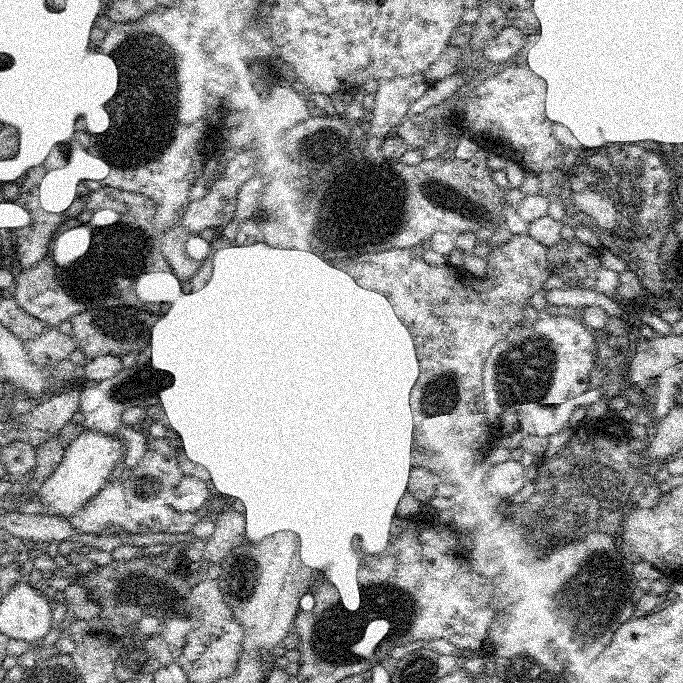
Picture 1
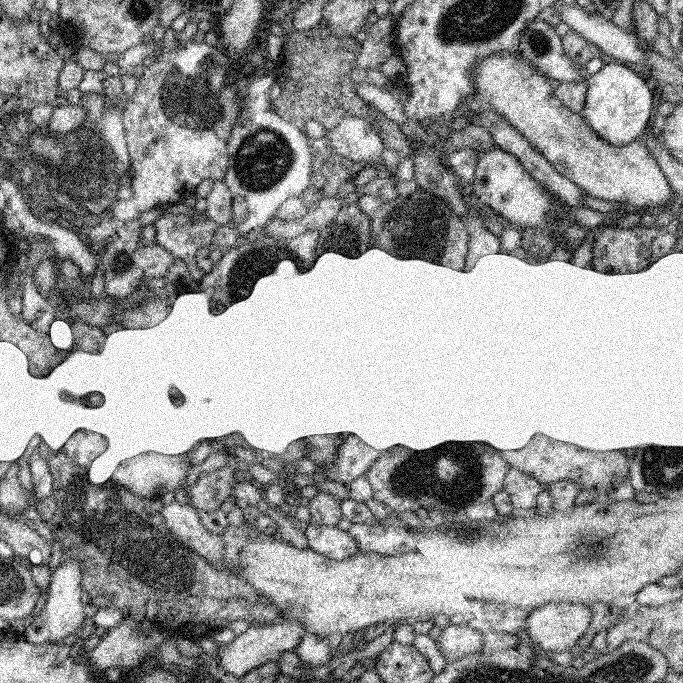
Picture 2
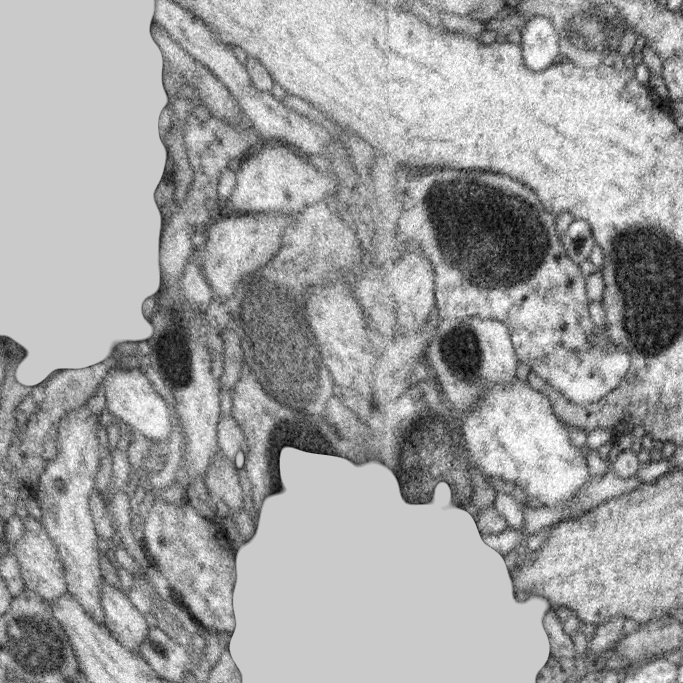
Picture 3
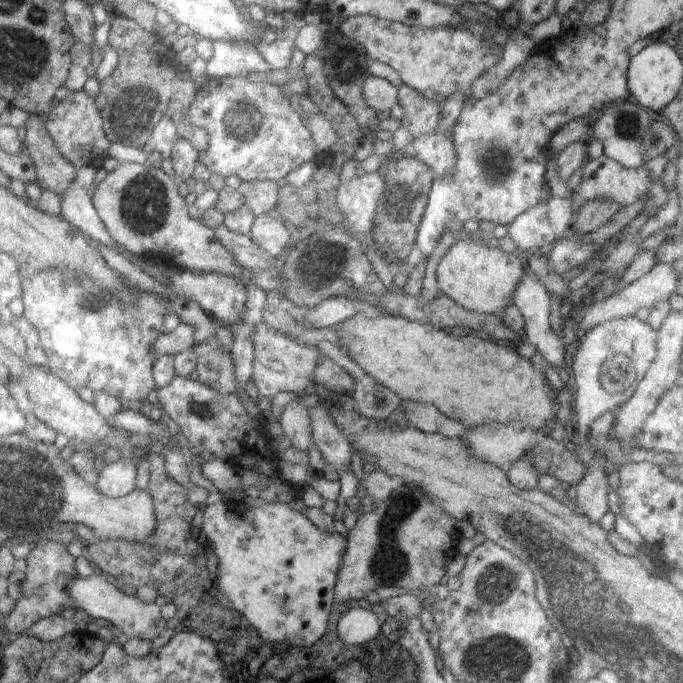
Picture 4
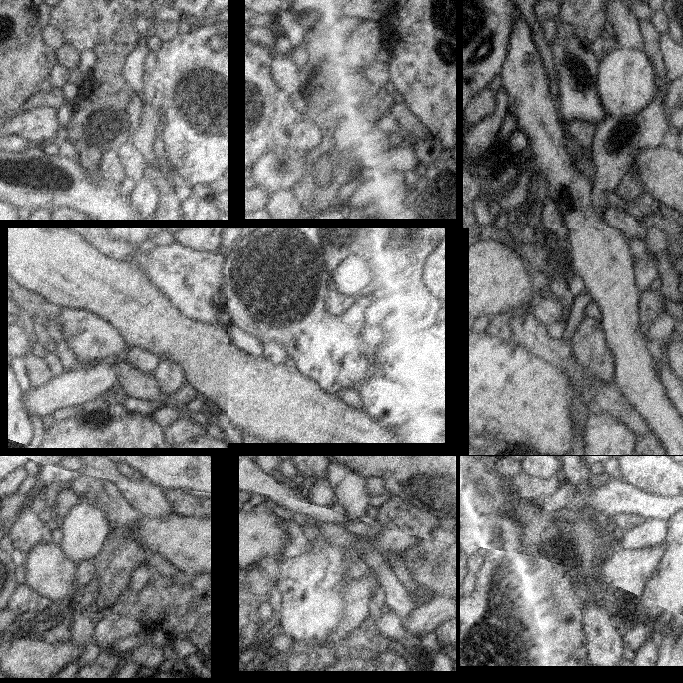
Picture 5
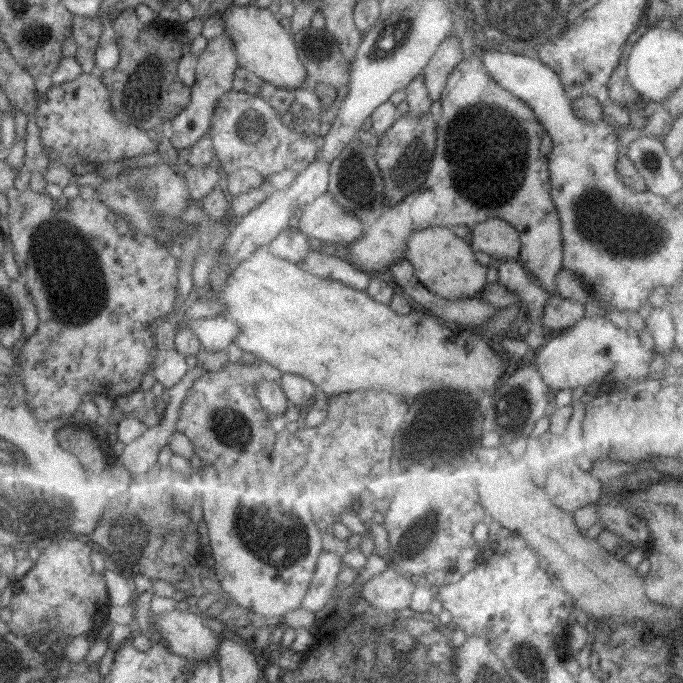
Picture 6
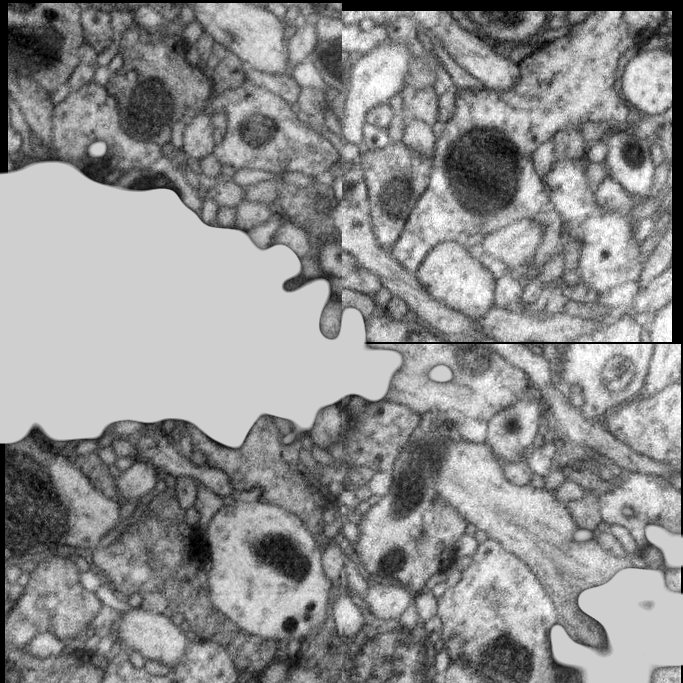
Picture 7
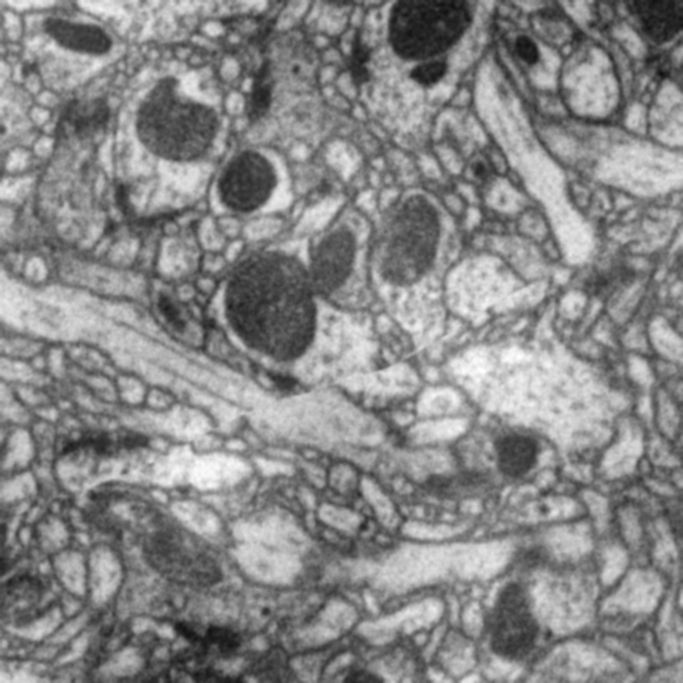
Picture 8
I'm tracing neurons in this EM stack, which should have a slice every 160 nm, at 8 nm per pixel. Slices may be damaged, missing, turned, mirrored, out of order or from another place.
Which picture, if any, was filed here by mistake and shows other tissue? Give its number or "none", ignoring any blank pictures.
3

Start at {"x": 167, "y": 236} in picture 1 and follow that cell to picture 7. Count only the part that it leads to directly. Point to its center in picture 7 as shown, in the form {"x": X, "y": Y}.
{"x": 515, "y": 247}

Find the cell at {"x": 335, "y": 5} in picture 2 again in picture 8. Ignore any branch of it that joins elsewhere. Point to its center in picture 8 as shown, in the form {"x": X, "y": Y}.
{"x": 332, "y": 18}

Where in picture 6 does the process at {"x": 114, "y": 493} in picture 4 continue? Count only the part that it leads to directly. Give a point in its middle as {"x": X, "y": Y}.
{"x": 140, "y": 455}

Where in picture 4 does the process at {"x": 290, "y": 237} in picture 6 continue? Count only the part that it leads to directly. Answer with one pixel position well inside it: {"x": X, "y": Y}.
{"x": 269, "y": 233}

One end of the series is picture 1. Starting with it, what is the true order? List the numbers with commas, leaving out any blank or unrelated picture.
1, 6, 7, 4, 5, 8, 2

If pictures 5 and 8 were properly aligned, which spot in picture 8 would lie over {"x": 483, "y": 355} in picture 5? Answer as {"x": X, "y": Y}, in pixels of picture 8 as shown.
{"x": 503, "y": 348}

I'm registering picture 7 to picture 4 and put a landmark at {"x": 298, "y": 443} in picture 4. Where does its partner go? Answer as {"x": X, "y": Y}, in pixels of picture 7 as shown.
{"x": 303, "y": 457}

